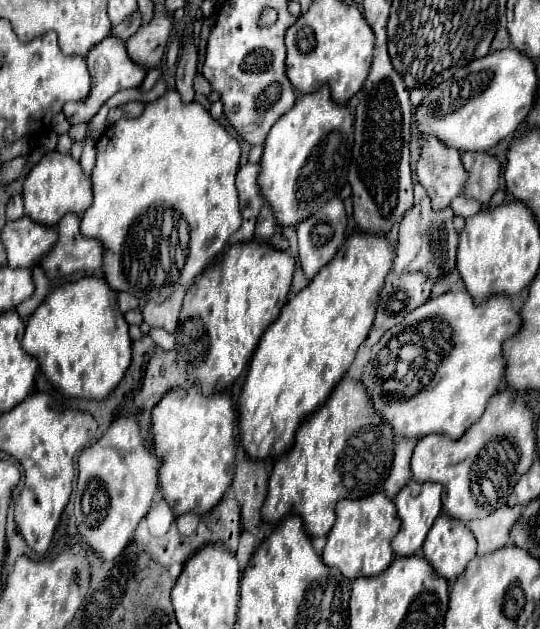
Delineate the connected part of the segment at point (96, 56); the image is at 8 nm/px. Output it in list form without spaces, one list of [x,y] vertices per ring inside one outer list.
[[[109,36],[105,38],[103,42],[99,42],[89,54],[87,54],[87,66],[89,66],[89,72],[91,72],[91,92],[85,100],[81,102],[69,102],[65,104],[63,108],[63,114],[65,118],[71,122],[71,124],[77,124],[77,122],[89,122],[97,112],[99,108],[113,96],[117,94],[119,90],[125,90],[125,88],[139,88],[143,78],[145,78],[145,68],[143,66],[137,66],[129,56],[127,56],[127,50],[125,50],[125,44],[115,38],[115,36]]]

